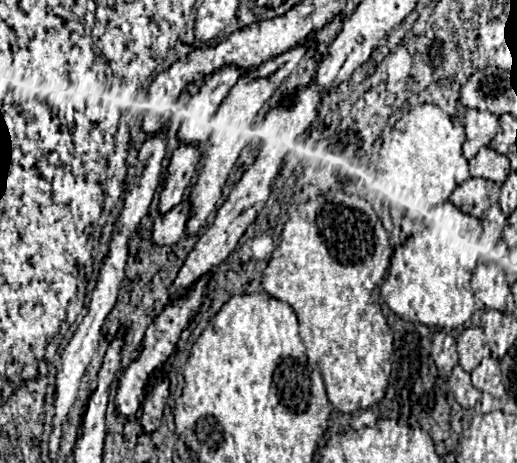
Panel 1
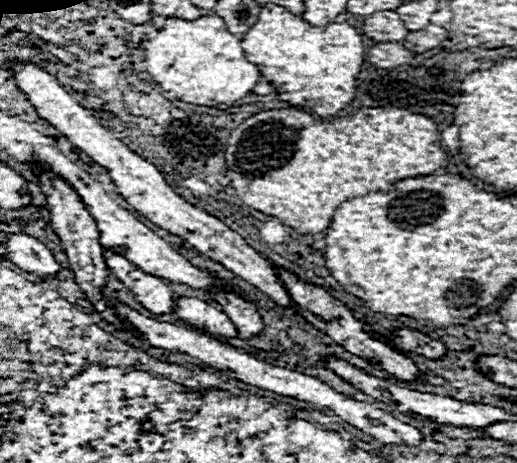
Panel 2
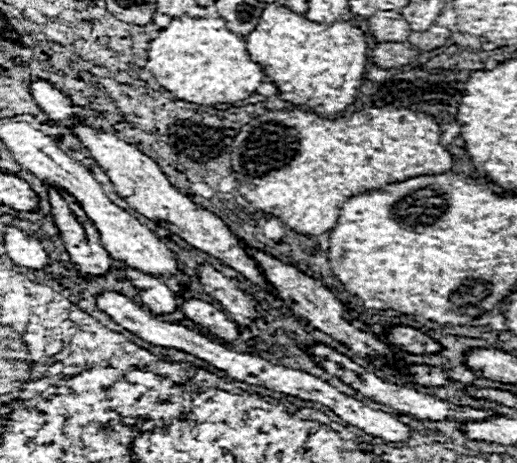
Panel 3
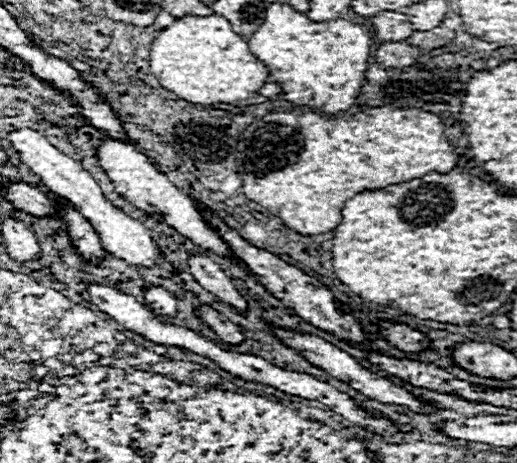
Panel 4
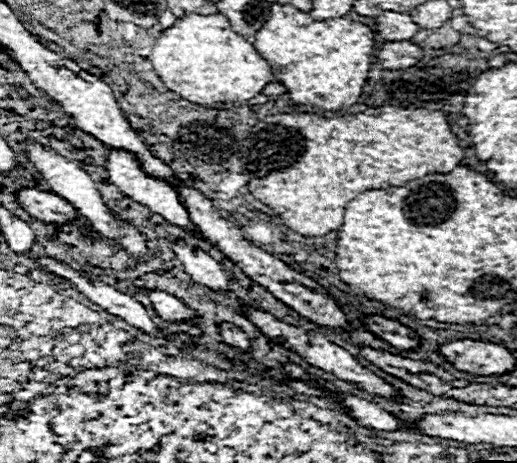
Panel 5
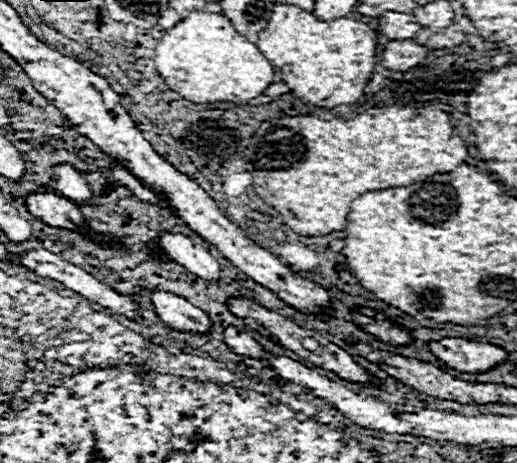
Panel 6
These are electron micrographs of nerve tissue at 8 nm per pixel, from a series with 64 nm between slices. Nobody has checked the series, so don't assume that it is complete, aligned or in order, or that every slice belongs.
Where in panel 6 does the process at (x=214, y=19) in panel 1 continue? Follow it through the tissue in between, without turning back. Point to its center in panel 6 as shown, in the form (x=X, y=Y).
(x=19, y=231)

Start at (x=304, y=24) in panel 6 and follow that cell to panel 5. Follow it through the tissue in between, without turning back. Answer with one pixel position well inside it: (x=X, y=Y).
(x=324, y=64)

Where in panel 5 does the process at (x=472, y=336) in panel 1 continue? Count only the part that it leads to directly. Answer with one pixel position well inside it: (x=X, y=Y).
(x=394, y=27)

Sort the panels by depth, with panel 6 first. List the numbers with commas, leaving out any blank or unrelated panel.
6, 5, 4, 3, 2, 1

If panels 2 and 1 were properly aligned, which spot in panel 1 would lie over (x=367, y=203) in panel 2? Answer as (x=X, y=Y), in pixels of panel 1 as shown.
(x=296, y=340)

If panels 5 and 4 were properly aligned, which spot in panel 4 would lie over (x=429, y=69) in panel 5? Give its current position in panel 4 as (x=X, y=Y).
(x=429, y=69)

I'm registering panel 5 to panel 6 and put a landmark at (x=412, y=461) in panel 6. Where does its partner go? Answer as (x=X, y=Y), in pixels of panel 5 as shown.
(x=412, y=461)

